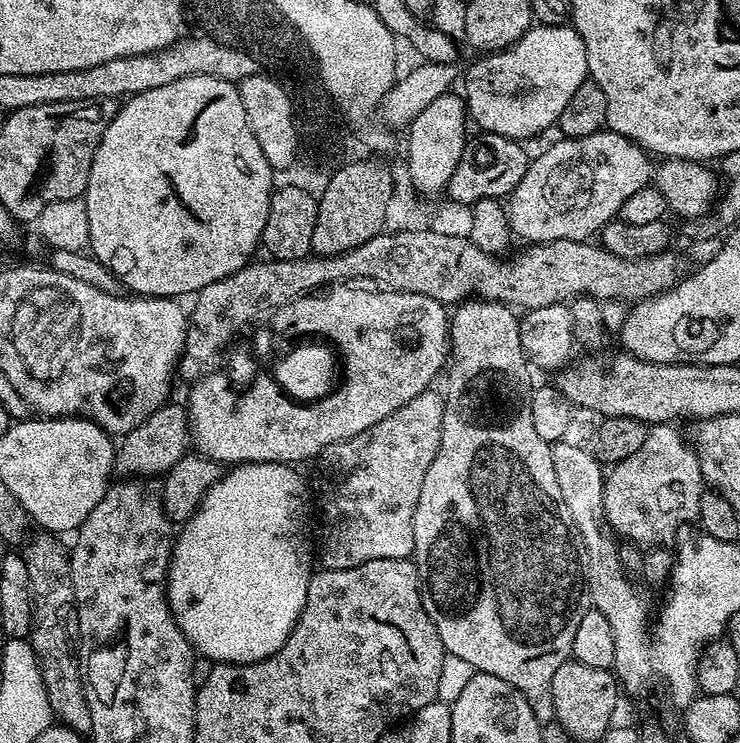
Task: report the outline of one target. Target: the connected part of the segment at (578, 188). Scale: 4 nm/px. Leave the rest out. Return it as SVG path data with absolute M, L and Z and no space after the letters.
M605 130L603 132L595 132L586 138L567 138L557 139L557 144L552 144L540 157L533 159L528 165L526 174L522 174L522 182L518 182L518 186L506 198L506 209L508 216L508 224L511 231L521 236L524 242L535 242L544 244L547 240L578 240L581 242L587 241L589 238L595 237L600 229L605 228L611 220L617 219L620 214L620 208L626 202L626 198L630 198L630 194L638 194L638 190L649 187L654 180L654 160L649 153L645 152L639 144L635 144L630 138L626 138L622 134Z

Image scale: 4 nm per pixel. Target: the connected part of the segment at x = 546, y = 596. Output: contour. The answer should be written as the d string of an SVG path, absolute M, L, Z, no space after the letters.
M469 298L455 305L450 316L450 367L446 372L448 392L446 391L442 414L442 438L434 462L430 462L426 478L422 478L422 494L418 498L414 514L414 563L422 581L420 597L424 609L438 630L438 638L442 638L445 653L466 658L466 662L470 662L475 671L494 674L494 678L510 682L510 686L517 688L522 698L530 702L530 710L534 710L541 725L548 726L548 723L556 720L552 693L554 674L558 674L558 666L566 663L572 655L574 633L582 623L582 614L588 612L590 601L582 545L572 524L570 510L566 510L566 502L558 486L558 477L554 474L552 444L543 441L541 435L534 430L529 404L528 372L530 373L530 365L522 350L520 321L517 313L509 305L479 298Z

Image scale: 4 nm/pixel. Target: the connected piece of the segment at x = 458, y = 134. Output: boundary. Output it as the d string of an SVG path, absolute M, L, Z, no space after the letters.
M445 94L434 98L406 128L408 132L406 167L416 190L425 197L432 196L435 192L443 193L447 189L450 174L454 174L464 153L466 143L464 127L469 127L470 117L465 101L459 95L456 95L457 97L454 95Z

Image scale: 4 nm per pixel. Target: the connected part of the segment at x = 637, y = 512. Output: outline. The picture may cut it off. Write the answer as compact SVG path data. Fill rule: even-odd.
M672 422L651 425L646 442L642 442L642 450L611 465L604 477L607 527L621 541L631 542L644 550L671 545L671 540L673 543L681 535L680 527L696 520L700 495L706 491L696 453L689 441L680 437L676 427Z

